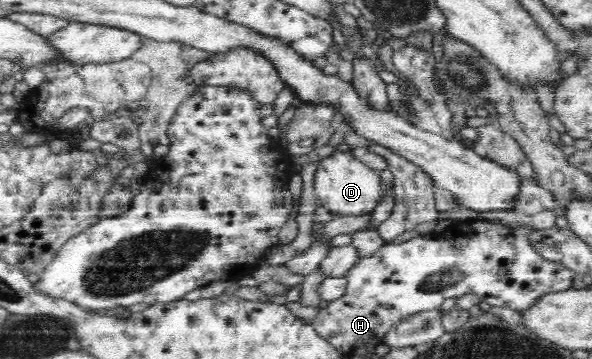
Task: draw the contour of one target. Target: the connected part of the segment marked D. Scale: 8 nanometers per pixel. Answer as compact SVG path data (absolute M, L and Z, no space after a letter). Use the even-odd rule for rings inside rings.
M334 151L315 163L313 188L321 201L321 207L337 216L360 216L376 209L384 190L380 187L380 174L358 160L352 151Z

